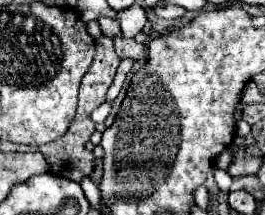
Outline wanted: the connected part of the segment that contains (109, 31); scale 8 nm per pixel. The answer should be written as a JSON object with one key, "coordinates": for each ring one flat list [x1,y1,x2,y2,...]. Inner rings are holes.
{"coordinates":[[99,17,97,21,99,21,99,25,101,25,101,31,103,31,107,37,115,37,115,35,119,35,119,33,121,33,121,27,119,27,119,23,117,23,115,19]]}

